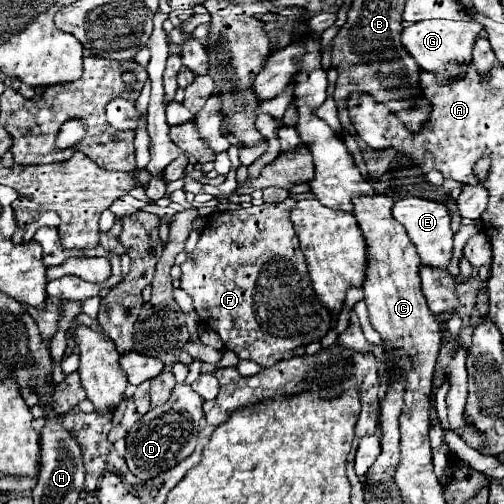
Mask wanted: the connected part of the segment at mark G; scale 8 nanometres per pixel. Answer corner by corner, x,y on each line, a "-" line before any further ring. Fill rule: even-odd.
424,19
416,21
402,31
402,47
412,55
412,59
424,69
434,75
452,73
456,75
464,67
472,63
472,47
476,37
482,33
478,21
450,21
450,19

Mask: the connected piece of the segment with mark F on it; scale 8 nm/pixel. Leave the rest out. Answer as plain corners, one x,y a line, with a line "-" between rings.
288,197
282,203
262,203
210,215
196,249
180,267
180,287
194,299
200,323
216,331
224,347
234,351
238,359
250,359
262,367
272,367
272,363
278,363
296,347
322,339
332,325
330,311
312,291
306,259
290,223
290,211
294,205
296,199

